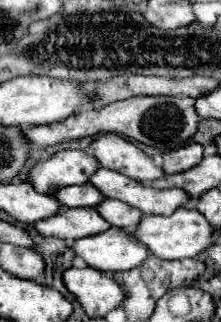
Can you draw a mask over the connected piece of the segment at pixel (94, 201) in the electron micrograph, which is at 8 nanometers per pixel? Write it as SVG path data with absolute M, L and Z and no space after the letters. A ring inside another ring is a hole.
M81 184L81 186L67 186L61 188L57 194L57 200L63 208L77 208L77 206L89 206L95 208L103 202L103 194L93 184Z

